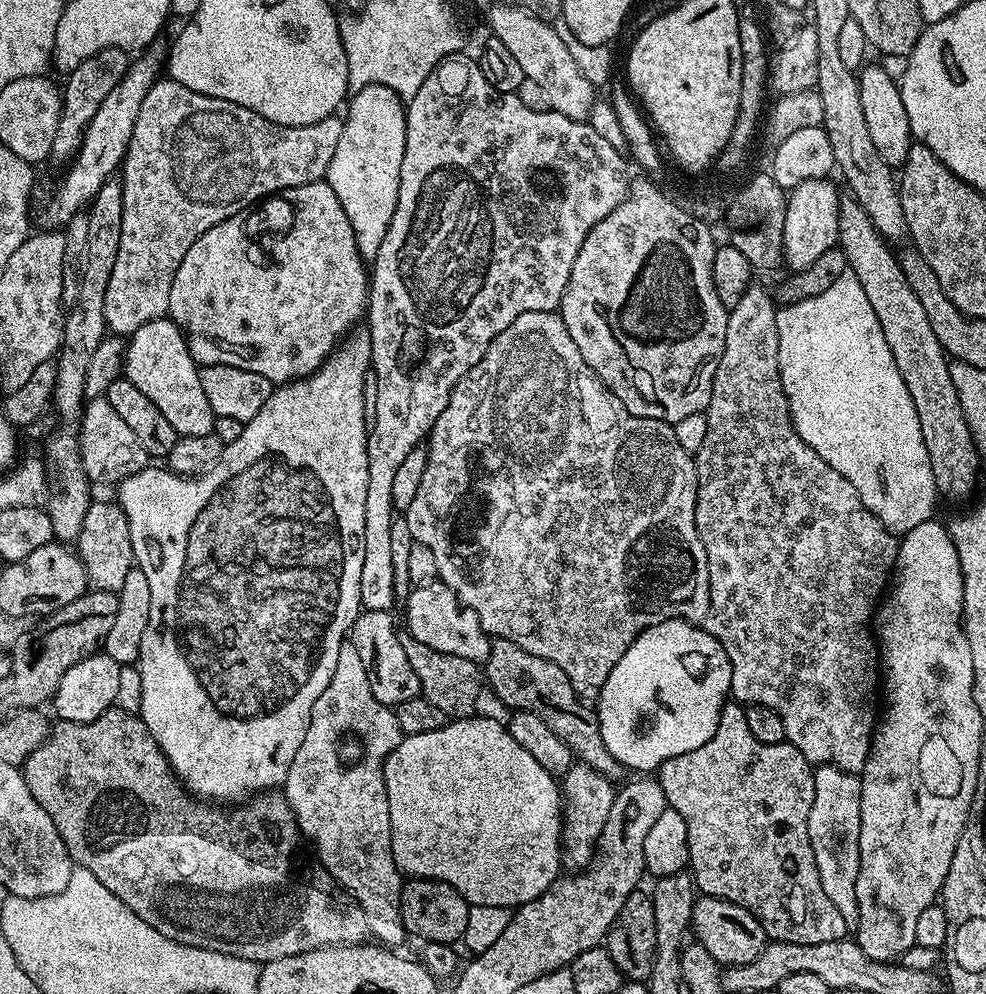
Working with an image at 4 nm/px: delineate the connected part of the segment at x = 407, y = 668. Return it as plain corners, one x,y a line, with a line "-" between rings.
361,611
350,629
352,645
357,648
358,655
362,657
362,662
366,666
366,674
370,678
370,690
374,690
374,698
389,706
410,702
410,698
421,695
420,679
418,674
414,674
410,661
406,658
406,650
402,650
400,632
392,618
394,618
392,612

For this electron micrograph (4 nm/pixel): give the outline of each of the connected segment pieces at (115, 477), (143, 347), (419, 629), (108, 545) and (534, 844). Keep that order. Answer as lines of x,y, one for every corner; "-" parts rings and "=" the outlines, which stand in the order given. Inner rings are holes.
107,395
93,396
84,405
84,416
78,425
80,438
80,457
84,473
93,485
119,485
121,480
138,474
143,468
149,467
148,451
138,442
138,437
126,426
126,422
110,406
=
161,318
138,326
138,330
127,337
124,349
123,379
134,382
134,386
158,406
158,411
174,426
177,437
210,434
217,418
202,391
200,368
188,344
189,337
175,320
=
441,579
429,584
415,585
409,591
404,604
404,616
408,619
406,630
418,642
430,646
430,650
442,650
442,654
454,654
454,658
466,658
470,662
483,665
490,654
493,637
478,622
478,614
464,607
459,598
=
93,499
92,505
86,510
86,518
82,518
82,530
74,541
74,548
80,554
80,561
86,570
91,587
101,592
119,593
126,574
130,574
130,570
134,567
134,546
130,542
130,522
115,499
=
465,716
449,719
438,730
430,730
426,734
404,736
400,745
392,751
383,762
384,781
386,782
386,798
390,804
390,834
392,835
392,853
394,862
405,877
418,880
441,880
448,884
469,906
494,906
515,910
521,904
531,900
539,900
540,895
548,889
562,872
562,845
560,843
560,826
562,823
562,801
560,785
557,777
551,776
542,765
533,758
518,742
514,742
504,724
494,722
481,716

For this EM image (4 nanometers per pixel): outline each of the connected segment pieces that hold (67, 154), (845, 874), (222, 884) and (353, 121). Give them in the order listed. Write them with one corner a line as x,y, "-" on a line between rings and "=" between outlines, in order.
107,48
98,50
98,54
90,54
86,62
78,62
72,72
67,73
65,84
62,84
60,98
60,117
58,118
58,131
54,134
54,146
51,159
57,160
61,166
75,160
78,150
82,146
82,138
86,134
86,126
90,126
90,118
98,111
98,106
122,82
130,63
129,53
121,48
=
832,764
819,765
814,771
814,806
810,806
810,846
814,850
814,862
818,862
818,878
822,878
822,891
830,903
842,914
842,922
846,922
849,930
858,926
858,898
854,894
854,886
858,882
858,866
860,865
859,834
862,826
862,810
860,803
859,775
843,772
=
113,706
98,718
94,718
94,722
57,719
51,725
47,740
42,742
42,746
38,746
38,750
34,750
25,758
22,771
26,786
30,786
30,794
34,794
34,802
38,802
38,806
42,806
46,814
50,814
50,822
58,826
58,834
62,834
62,842
72,856
73,865
94,874
94,878
98,878
98,882
102,882
102,886
106,886
106,890
110,890
114,898
130,906
130,910
134,910
134,914
138,914
142,922
154,926
154,930
166,934
166,938
174,942
198,946
202,950
218,950
234,958
255,960
257,964
263,966
269,964
271,960
290,958
294,954
325,948
328,944
362,944
369,939
366,914
362,914
356,901
332,879
332,875
319,862
304,860
304,848
300,845
302,843
300,827
285,796
276,790
265,790
239,806
229,807
232,808
229,812
224,809
227,807
217,806
215,803
205,802
193,796
180,783
180,779
168,765
164,751
158,746
158,742
152,737
139,715
124,712
121,708
=
371,84
352,92
347,108
348,113
342,116
342,138
338,138
334,158
330,158
326,182
338,194
338,202
342,202
342,210
346,210
350,226
354,226
360,256
371,262
382,247
382,238
386,238
386,230
394,218
394,206
398,206
398,182
402,154
406,150
406,104
394,90

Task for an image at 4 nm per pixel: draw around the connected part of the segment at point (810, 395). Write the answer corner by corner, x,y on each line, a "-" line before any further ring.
845,274
830,286
830,290
822,290
822,294
814,294
814,298
806,298
802,302
783,305
777,311
776,325
780,335
780,377
784,393
790,406
790,414
802,442
810,446
838,474
842,474
858,490
866,510
870,510
894,534
903,534
914,530
922,522
933,519
938,501
934,470
930,466
930,454
926,454
926,442
922,442
922,426
918,426
918,410
914,410
914,402
910,402
910,390
906,390
906,382
902,382
902,374
898,374
898,366
894,366
894,354
890,354
890,346
886,346
886,338
882,335
882,326
878,326
878,317
866,298
866,290
862,290
862,282
851,274

